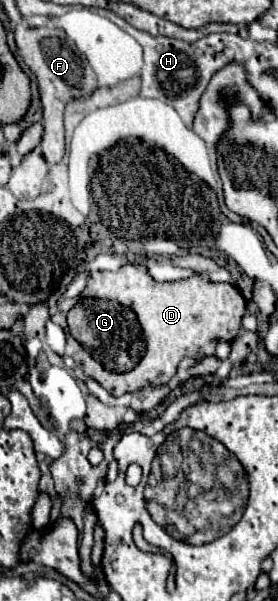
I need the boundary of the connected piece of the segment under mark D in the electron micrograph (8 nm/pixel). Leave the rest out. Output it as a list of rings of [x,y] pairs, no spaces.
[[[127,263],[123,269],[115,273],[113,271],[93,273],[81,297],[113,299],[123,307],[129,307],[137,315],[137,321],[141,323],[143,329],[147,353],[143,355],[139,365],[135,365],[127,373],[109,373],[93,357],[89,357],[87,351],[71,337],[66,315],[63,313],[51,315],[51,320],[61,326],[65,332],[65,355],[73,357],[73,361],[85,371],[85,375],[95,379],[113,397],[135,393],[149,385],[157,387],[169,383],[169,379],[175,375],[179,363],[185,357],[201,361],[207,355],[215,355],[217,341],[221,339],[233,341],[243,329],[241,319],[247,315],[247,301],[231,283],[211,283],[199,275],[173,283],[157,283],[145,271],[143,265],[131,265],[131,263]]]

